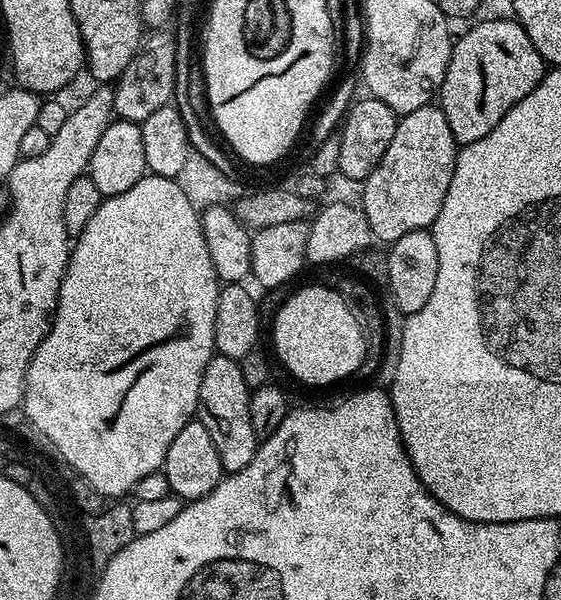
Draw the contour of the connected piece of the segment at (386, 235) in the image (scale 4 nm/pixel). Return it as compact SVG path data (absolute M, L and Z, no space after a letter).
M438 105L414 109L400 118L397 133L393 133L393 141L389 141L389 149L385 149L385 157L381 157L377 169L373 169L373 173L369 173L369 177L361 183L361 206L369 221L372 240L379 242L380 239L384 245L390 245L405 237L405 233L428 230L437 221L437 213L441 213L441 201L445 201L449 181L453 181L456 154L453 129L449 129L449 121L445 121L445 113Z

